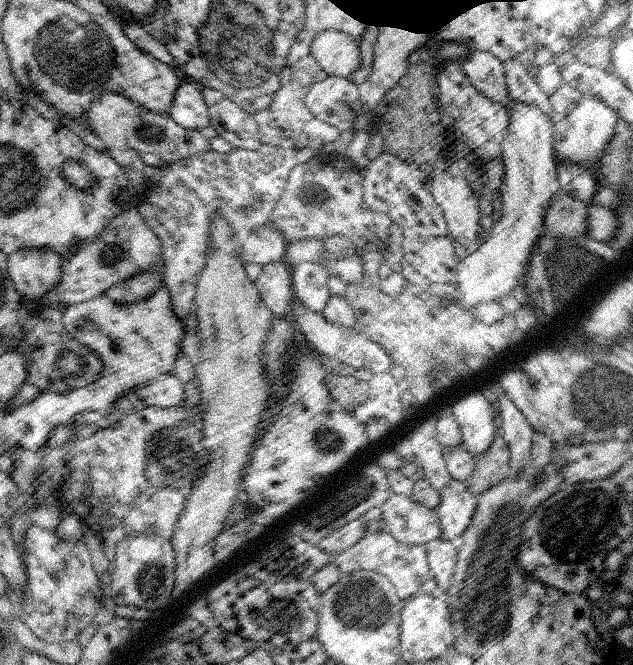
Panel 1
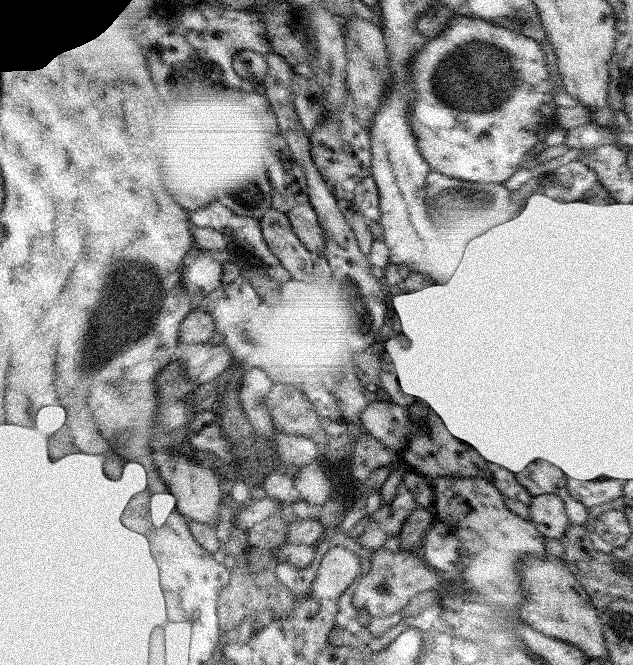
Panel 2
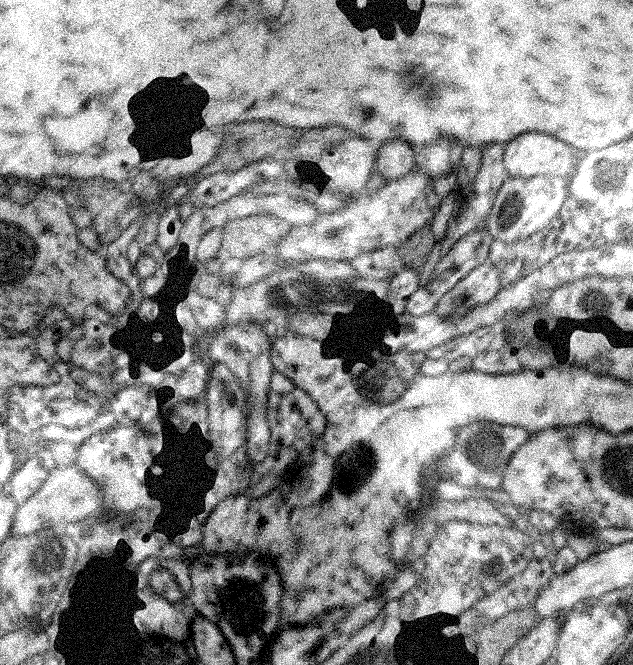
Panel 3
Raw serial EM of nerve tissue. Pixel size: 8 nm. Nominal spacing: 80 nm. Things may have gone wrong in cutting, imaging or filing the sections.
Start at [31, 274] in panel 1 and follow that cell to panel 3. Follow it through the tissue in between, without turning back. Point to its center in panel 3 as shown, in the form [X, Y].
[216, 657]

